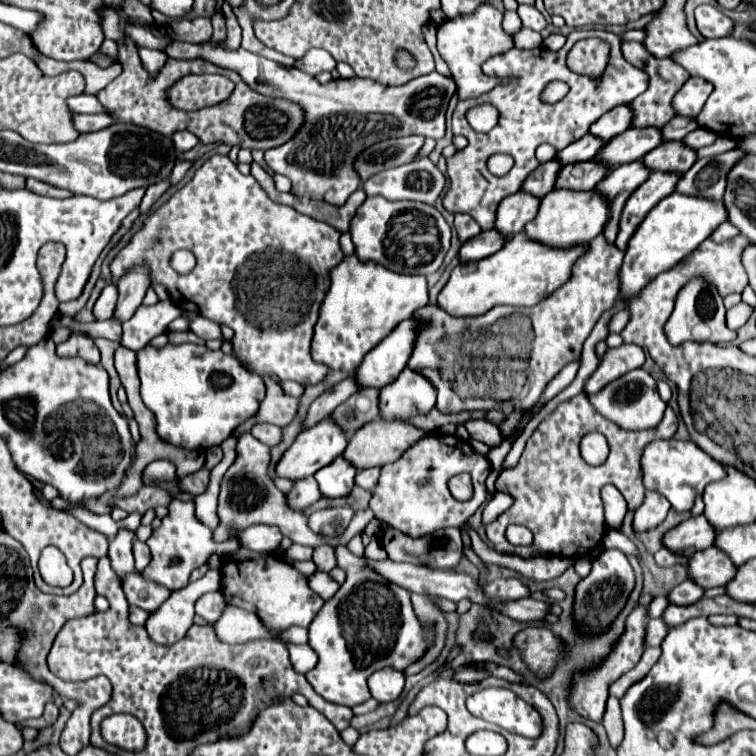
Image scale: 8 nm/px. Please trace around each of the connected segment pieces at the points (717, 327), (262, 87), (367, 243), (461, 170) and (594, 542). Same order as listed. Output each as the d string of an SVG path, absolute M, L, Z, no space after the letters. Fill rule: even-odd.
M694 279L680 291L680 295L676 299L676 307L664 325L664 333L670 341L670 345L682 345L686 341L718 345L718 343L732 343L736 339L736 331L730 331L726 327L722 297L704 279Z
M224 13L212 17L214 35L202 45L186 45L180 41L170 41L162 51L172 59L204 59L222 69L230 69L242 77L254 91L266 97L284 97L298 103L306 113L306 123L298 135L282 147L268 149L264 159L274 173L286 175L292 181L294 195L308 195L322 199L330 205L344 205L352 191L358 189L360 179L354 171L354 159L360 151L374 145L378 139L388 137L406 137L422 135L432 139L442 139L446 129L446 107L450 97L456 91L456 85L450 77L444 77L436 71L416 77L400 87L388 87L372 79L338 79L328 85L318 83L312 75L302 69L282 67L276 61L264 59L260 55L248 53L246 49L226 49L222 41L226 39Z
M368 197L368 199L362 203L362 207L358 209L356 217L352 219L350 235L352 235L354 247L356 247L356 257L358 257L360 261L374 261L374 263L378 263L378 265L382 265L382 267L386 267L386 269L390 269L390 271L408 273L408 275L430 275L430 273L438 271L440 265L442 265L442 261L444 261L444 255L446 255L448 249L450 249L450 227L448 227L448 223L444 221L444 217L436 215L436 213L434 213L434 207L422 205L422 203L414 203L414 201L388 201L388 199L384 199L384 197ZM412 209L434 217L436 227L438 227L438 231L440 231L440 249L438 249L438 253L430 259L430 263L408 267L408 265L404 265L404 263L394 263L392 259L388 259L388 255L386 255L386 251L384 251L384 239L386 239L390 221L392 221L396 215L400 215L402 211L412 211Z
M600 29L572 31L568 35L566 45L560 51L548 51L546 47L534 47L534 49L512 47L508 53L490 57L482 65L482 71L486 75L514 75L516 83L506 87L494 87L492 91L478 97L480 103L490 103L500 111L498 125L488 133L476 133L466 121L466 111L476 105L476 99L458 101L456 111L452 115L452 131L454 135L464 135L468 139L468 145L446 159L446 177L450 185L446 195L442 197L442 205L448 213L472 215L476 223L482 227L482 231L494 229L496 209L500 201L516 193L522 187L524 179L538 167L535 156L538 145L550 143L556 151L568 147L570 143L584 137L590 125L598 121L604 113L608 113L618 105L632 103L648 87L648 75L642 69L630 65L620 53L620 37L616 33L600 31ZM582 37L602 37L612 45L612 53L610 53L612 61L608 61L608 69L604 69L604 77L600 77L600 81L592 81L592 77L572 73L566 67L568 49L572 49L572 45ZM550 81L564 81L570 89L558 103L552 103L552 105L540 99L546 83ZM494 153L506 153L506 155L512 155L514 159L514 167L504 177L496 177L486 169L486 161Z
M584 393L572 397L570 401L560 403L550 415L544 417L532 439L526 441L524 453L516 467L506 469L496 479L496 491L512 495L514 503L508 511L504 511L496 523L486 527L486 535L492 541L498 553L512 553L524 559L532 559L538 555L550 553L552 557L578 557L578 549L594 551L606 533L604 511L600 489L604 485L614 485L620 489L624 499L628 501L628 509L634 511L644 499L644 483L640 469L640 455L644 445L656 439L670 439L678 429L676 413L668 407L662 421L648 431L624 431L616 423L600 417L596 409L592 409L588 397ZM600 431L610 445L610 455L604 465L592 467L580 457L580 439L590 433ZM510 523L518 523L528 527L534 533L534 541L528 547L516 547L506 541L506 527Z

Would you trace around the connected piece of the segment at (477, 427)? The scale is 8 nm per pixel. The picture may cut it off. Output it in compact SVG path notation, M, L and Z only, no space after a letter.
M470 419L470 421L464 423L464 427L468 429L470 439L482 441L482 443L486 443L490 447L496 447L502 441L500 429L496 425L492 425L492 423L488 423L486 419Z

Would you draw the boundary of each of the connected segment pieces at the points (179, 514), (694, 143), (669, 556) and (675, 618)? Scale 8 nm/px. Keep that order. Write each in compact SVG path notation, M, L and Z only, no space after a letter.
M174 499L174 501L170 501L168 509L170 509L170 513L162 519L162 525L158 529L154 529L150 539L146 541L146 545L150 547L150 553L152 553L152 561L150 561L148 569L142 571L142 575L144 575L144 579L154 581L170 591L178 591L188 585L190 573L196 567L206 565L212 555L220 555L220 557L232 555L240 545L238 545L238 541L216 543L212 537L212 531L196 519L194 501L184 503L184 501Z
M696 129L696 131L692 131L688 137L684 137L684 143L688 145L688 147L692 147L692 149L700 149L700 147L704 147L704 145L712 145L714 141L716 141L716 133L712 133L712 131L706 131L706 129Z
M662 547L660 551L656 551L656 553L654 553L654 559L656 559L656 563L658 563L660 567L672 567L672 565L676 565L676 563L682 563L682 565L686 567L686 563L688 563L688 557L676 555L676 553L672 553L670 549L666 549L666 547Z
M692 603L692 605L686 605L686 607L680 607L680 605L670 605L670 607L664 611L662 619L666 621L666 625L676 627L676 625L686 623L688 619L698 617L698 615L702 615L702 613L704 613L704 611L702 611L702 605L700 605L700 603Z

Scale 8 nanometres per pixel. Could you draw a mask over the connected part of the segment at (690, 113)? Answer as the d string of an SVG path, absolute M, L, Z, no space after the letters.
M690 77L686 81L686 85L676 93L674 97L674 109L678 111L678 115L686 115L686 117L696 117L706 99L712 93L712 83L702 79L702 77Z

